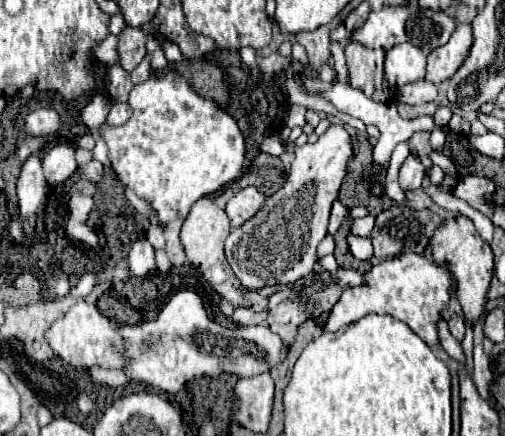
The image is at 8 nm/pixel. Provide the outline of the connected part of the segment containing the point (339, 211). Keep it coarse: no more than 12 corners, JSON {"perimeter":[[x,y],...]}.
{"perimeter":[[339,201],[331,207],[329,233],[335,235],[347,215],[347,207]]}

